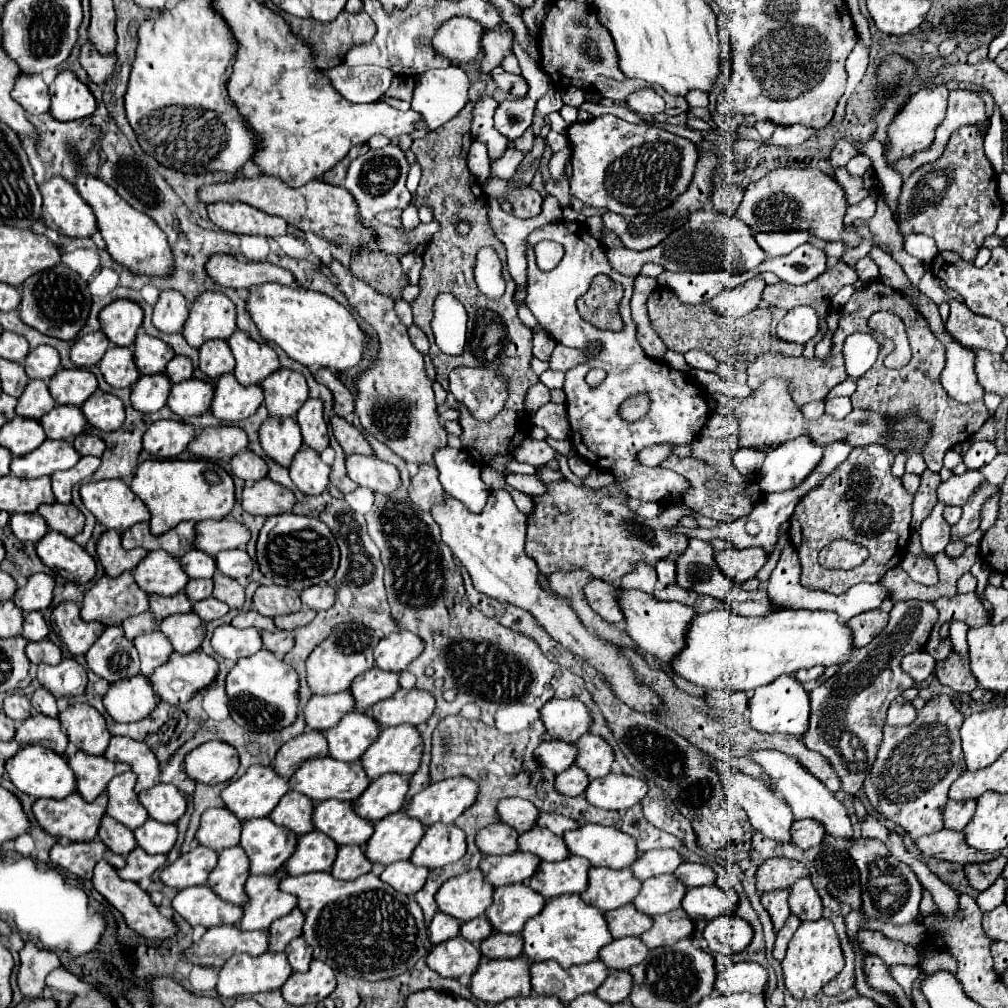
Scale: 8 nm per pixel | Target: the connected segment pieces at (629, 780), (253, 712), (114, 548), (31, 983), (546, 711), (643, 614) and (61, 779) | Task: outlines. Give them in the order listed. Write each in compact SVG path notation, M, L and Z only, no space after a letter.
M606 775L590 781L586 789L586 799L590 805L600 809L630 809L644 799L648 793L648 783L640 777L630 775Z
M268 649L242 657L226 677L226 695L230 717L248 731L280 731L298 717L298 671Z
M106 531L96 543L96 551L98 551L98 557L104 565L106 575L110 575L110 577L118 577L124 571L136 569L136 565L148 555L146 549L126 551L120 543L118 531Z
M26 943L20 951L20 969L18 969L18 987L24 997L34 999L42 997L46 987L46 977L60 967L60 961L54 953L38 949L34 943Z
M554 699L540 709L546 733L552 739L576 743L592 727L592 717L588 707L582 701L572 699Z
M622 589L618 599L620 599L620 607L624 611L624 617L626 617L626 633L630 635L630 639L638 645L638 649L642 653L656 657L662 663L664 671L670 671L672 675L676 675L676 671L672 669L670 663L686 647L686 635L688 635L692 619L696 617L696 611L692 607L676 603L676 601L674 603L656 601L652 595L634 591L634 589Z
M26 745L22 747L10 761L6 761L6 773L10 775L12 783L28 793L34 799L48 797L48 799L66 799L76 789L76 775L70 769L64 755L58 755L50 749L42 749L42 745Z

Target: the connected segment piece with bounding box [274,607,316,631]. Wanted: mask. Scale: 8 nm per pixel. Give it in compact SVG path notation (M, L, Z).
M302 607L300 611L296 613L290 613L290 615L280 615L280 617L274 617L278 629L286 629L286 631L294 631L298 627L304 627L308 625L312 619L316 617L316 611L308 609L308 607Z

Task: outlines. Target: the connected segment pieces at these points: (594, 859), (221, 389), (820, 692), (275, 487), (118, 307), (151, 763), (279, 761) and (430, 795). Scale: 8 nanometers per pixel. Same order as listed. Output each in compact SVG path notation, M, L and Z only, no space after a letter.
M582 825L566 831L564 841L572 855L588 859L592 867L624 869L638 859L636 839L616 827Z
M224 373L216 381L212 413L222 421L242 421L250 417L262 403L260 385L240 385L234 373Z
M904 601L892 607L888 627L862 649L854 649L854 657L842 665L834 677L818 685L810 693L810 729L802 737L806 747L822 753L842 779L842 789L848 795L862 789L862 781L874 765L878 745L882 743L882 727L890 703L908 687L914 685L900 669L906 653L924 649L930 631L938 619L938 611L931 602Z
M268 477L246 485L242 493L242 507L252 515L270 517L270 515L290 513L294 505L296 505L294 491L280 483L274 483Z
M118 299L100 311L102 333L116 345L130 347L144 319L144 309L136 301Z
M112 737L104 757L110 761L122 761L132 765L132 771L138 775L138 783L134 789L136 793L150 789L158 783L160 763L156 755L148 749L148 745L142 741L134 741L130 737Z
M306 731L292 741L284 743L274 759L274 771L282 777L290 777L294 769L298 769L304 761L326 757L328 741L322 731Z
M452 777L440 783L428 785L424 791L412 797L406 813L422 825L454 823L478 797L480 785L470 777Z

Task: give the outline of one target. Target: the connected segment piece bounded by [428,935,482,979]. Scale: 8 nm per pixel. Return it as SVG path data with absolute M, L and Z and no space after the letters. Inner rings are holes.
M458 935L458 941L464 945L464 953L458 957L448 955L446 943L434 945L432 951L428 953L428 965L434 967L434 971L438 971L442 977L458 979L462 975L472 975L474 969L478 969L480 965L480 959L482 959L480 949L460 935Z

